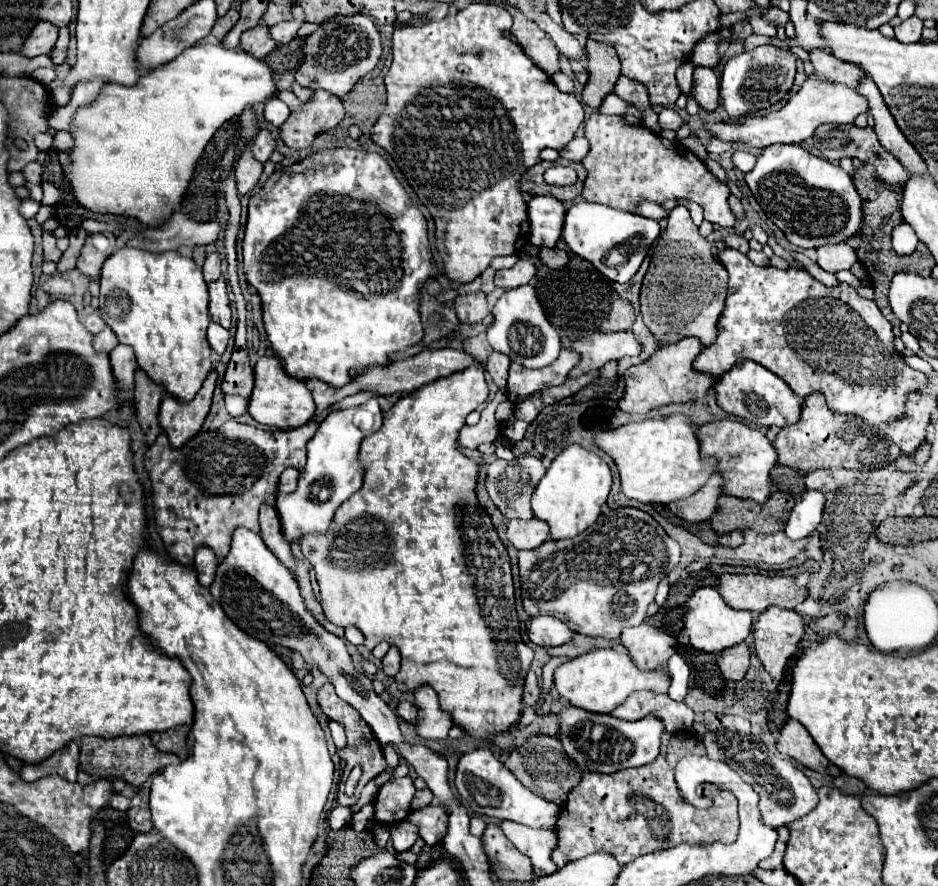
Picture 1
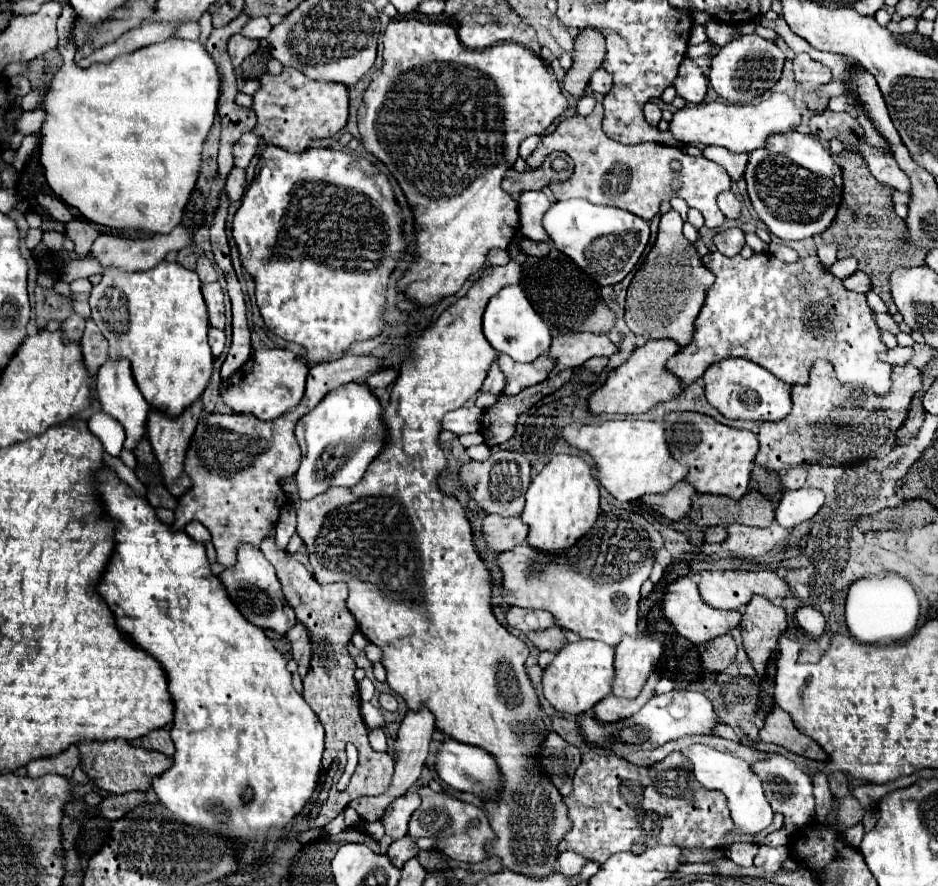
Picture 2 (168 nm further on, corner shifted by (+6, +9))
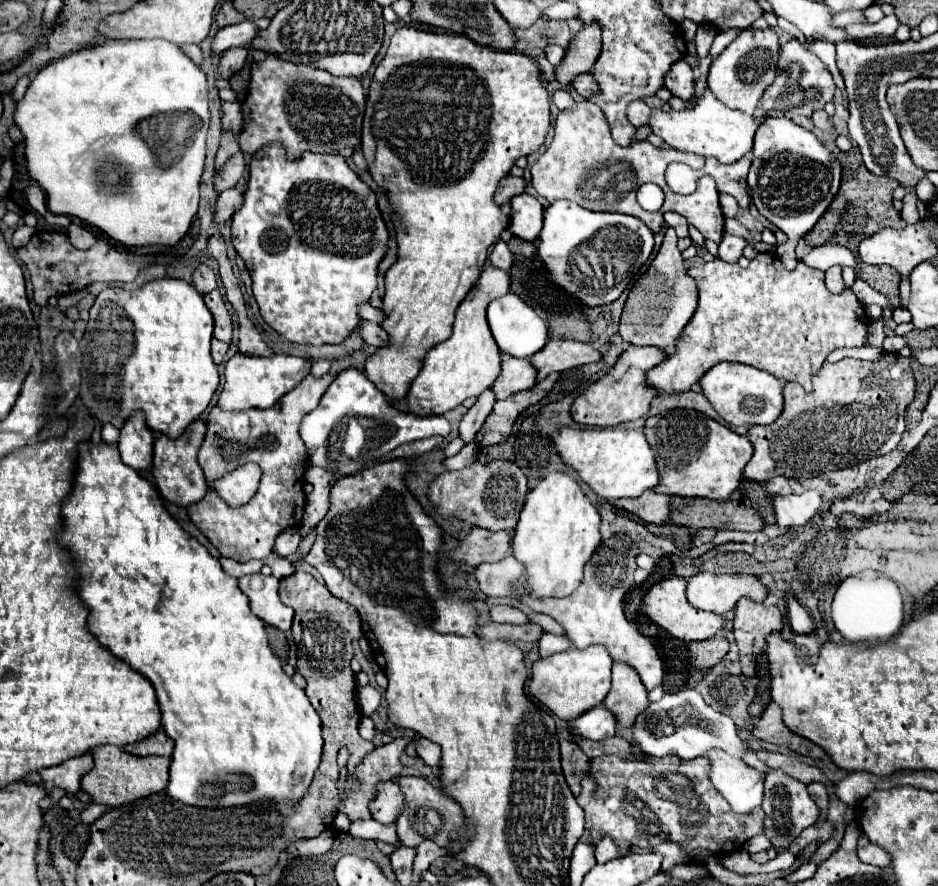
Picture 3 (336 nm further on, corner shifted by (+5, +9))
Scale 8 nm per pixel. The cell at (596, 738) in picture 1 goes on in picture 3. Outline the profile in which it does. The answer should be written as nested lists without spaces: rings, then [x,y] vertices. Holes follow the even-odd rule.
[[[683,689],[677,693],[667,693],[661,701],[651,703],[645,713],[641,713],[631,729],[631,739],[653,757],[665,757],[665,755],[677,755],[681,759],[697,759],[707,755],[711,749],[721,749],[727,755],[741,759],[747,753],[747,745],[739,739],[735,723],[731,717],[715,711],[709,707],[703,697],[695,689]],[[689,713],[697,719],[693,723],[687,723]]]

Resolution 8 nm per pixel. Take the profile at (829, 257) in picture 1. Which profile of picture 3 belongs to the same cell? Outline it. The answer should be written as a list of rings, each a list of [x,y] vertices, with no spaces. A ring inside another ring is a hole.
[[[835,265],[831,269],[825,271],[825,283],[827,283],[827,289],[831,293],[843,293],[847,289],[847,285],[843,283],[843,277],[841,277],[841,267]]]

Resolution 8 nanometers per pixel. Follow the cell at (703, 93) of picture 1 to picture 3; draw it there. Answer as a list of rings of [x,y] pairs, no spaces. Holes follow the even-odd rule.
[[[679,59],[673,63],[669,73],[663,79],[665,87],[679,99],[689,101],[695,95],[695,81],[693,81],[693,71],[685,59]]]

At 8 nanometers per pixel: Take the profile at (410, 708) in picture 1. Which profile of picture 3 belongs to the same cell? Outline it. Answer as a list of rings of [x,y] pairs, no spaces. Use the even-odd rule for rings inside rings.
[[[365,685],[365,687],[357,687],[357,693],[355,693],[355,703],[357,703],[357,707],[361,709],[361,715],[363,717],[369,717],[377,707],[379,707],[379,703],[381,703],[381,693],[375,689],[375,687],[371,687],[371,685]]]

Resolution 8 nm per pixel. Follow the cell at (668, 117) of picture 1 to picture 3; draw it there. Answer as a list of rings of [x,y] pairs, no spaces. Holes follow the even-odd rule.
[[[637,99],[637,101],[629,103],[629,107],[627,107],[627,119],[629,119],[629,123],[633,123],[633,127],[641,127],[641,125],[645,125],[649,121],[649,111],[651,109],[647,107],[647,103],[641,101],[641,99]]]

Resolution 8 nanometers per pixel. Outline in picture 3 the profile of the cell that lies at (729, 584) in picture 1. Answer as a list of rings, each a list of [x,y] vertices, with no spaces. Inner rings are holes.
[[[697,573],[687,583],[687,601],[701,611],[717,615],[731,611],[741,597],[763,601],[765,595],[765,585],[753,575]]]

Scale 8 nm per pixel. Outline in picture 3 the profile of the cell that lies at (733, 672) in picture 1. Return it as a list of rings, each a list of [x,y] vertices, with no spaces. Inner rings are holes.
[[[717,633],[711,639],[689,643],[687,649],[689,649],[691,665],[695,665],[695,667],[713,667],[727,655],[729,641],[725,639],[725,635]]]

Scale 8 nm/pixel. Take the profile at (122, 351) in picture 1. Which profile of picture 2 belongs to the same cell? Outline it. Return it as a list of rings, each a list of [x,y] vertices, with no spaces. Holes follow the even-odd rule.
[[[120,357],[120,359],[108,359],[100,369],[98,369],[98,381],[96,381],[96,393],[98,399],[102,403],[104,413],[112,415],[126,431],[126,441],[124,447],[126,449],[134,449],[136,443],[142,439],[144,435],[144,423],[146,423],[146,415],[150,411],[148,401],[142,397],[138,385],[132,379],[132,369],[130,369],[130,361]]]

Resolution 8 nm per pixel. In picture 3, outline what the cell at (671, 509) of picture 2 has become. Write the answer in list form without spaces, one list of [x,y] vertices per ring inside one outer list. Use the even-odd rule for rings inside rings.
[[[645,491],[637,499],[617,499],[609,501],[613,507],[629,511],[637,515],[645,523],[667,523],[669,521],[669,495],[659,495],[653,491]]]

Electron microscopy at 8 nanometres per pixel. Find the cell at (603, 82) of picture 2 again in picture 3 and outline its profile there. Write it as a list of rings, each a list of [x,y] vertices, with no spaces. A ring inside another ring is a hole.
[[[581,73],[581,75],[571,83],[571,87],[573,87],[581,97],[595,95],[595,91],[597,91],[597,83],[595,83],[595,79],[593,79],[591,73]]]

